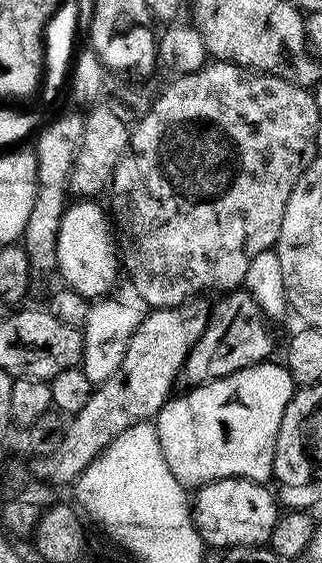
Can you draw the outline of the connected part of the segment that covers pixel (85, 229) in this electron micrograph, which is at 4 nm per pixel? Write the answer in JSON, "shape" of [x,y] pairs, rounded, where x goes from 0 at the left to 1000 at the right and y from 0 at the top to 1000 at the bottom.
{"shape":[[[252,353],[227,361],[202,368],[177,412],[180,487],[199,492],[196,506],[208,513],[236,515],[276,533],[311,533],[363,506],[360,485],[370,488],[379,480],[366,423],[339,382],[329,377],[323,382],[301,357]]]}

